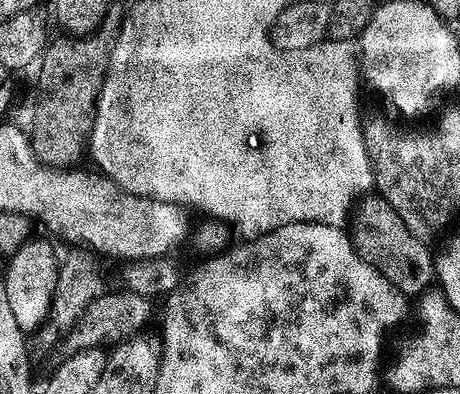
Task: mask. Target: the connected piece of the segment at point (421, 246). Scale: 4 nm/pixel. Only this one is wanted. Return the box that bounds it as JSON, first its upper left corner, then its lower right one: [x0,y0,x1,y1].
[349,193,433,297]

